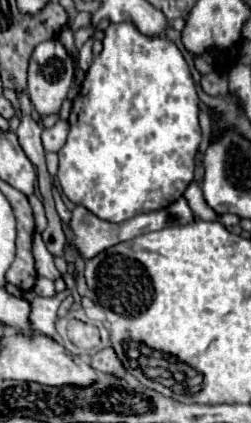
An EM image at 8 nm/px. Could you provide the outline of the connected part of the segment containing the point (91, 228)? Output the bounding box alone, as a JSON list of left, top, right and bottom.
[68,205,172,259]

